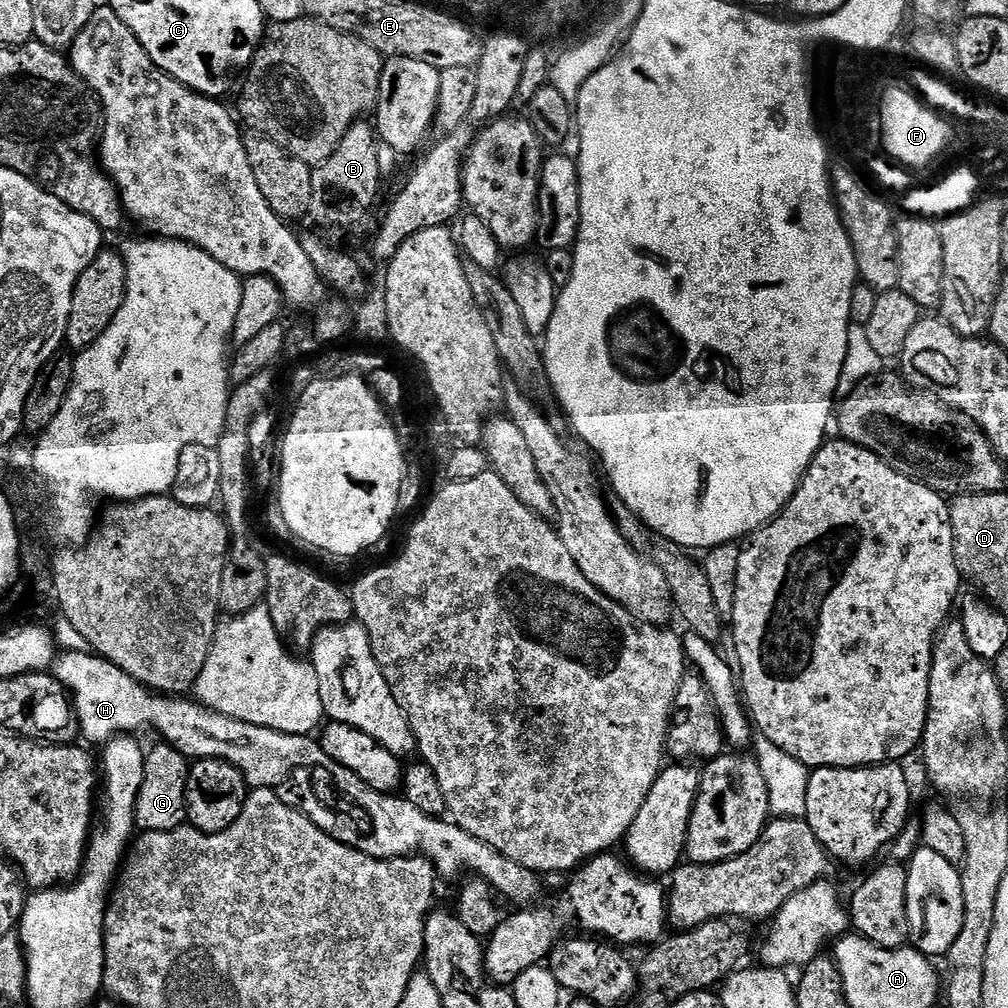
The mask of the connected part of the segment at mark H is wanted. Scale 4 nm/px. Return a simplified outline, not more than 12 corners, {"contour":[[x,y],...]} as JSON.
{"contour":[[91,651],[51,675],[89,745],[153,728],[189,760],[224,760],[249,789],[323,764],[282,734],[139,684]]}

